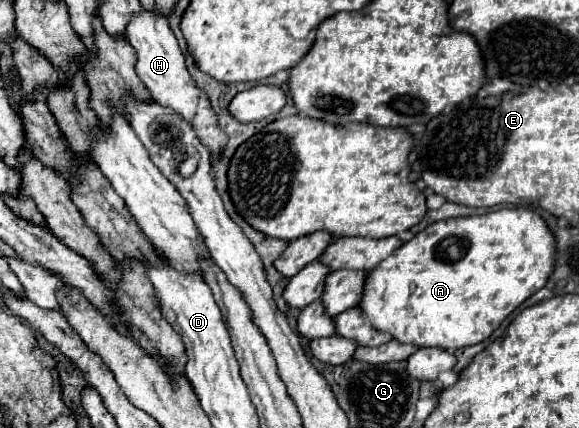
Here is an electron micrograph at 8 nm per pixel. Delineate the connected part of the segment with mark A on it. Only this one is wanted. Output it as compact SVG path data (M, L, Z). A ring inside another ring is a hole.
M524 207L436 221L366 273L358 309L374 329L390 333L392 339L402 343L448 351L476 345L490 337L520 303L546 285L554 269L554 251L554 237L544 219Z

